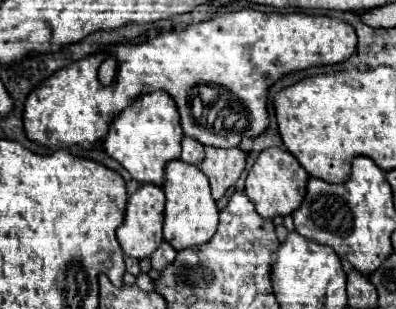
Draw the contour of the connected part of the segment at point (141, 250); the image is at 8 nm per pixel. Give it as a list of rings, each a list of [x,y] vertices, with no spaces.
[[[142,183],[128,197],[124,221],[116,229],[118,243],[126,255],[142,259],[142,257],[150,257],[154,253],[154,249],[158,249],[158,245],[162,243],[162,221],[164,221],[162,213],[164,213],[164,191],[162,191],[162,187],[158,187],[154,183]]]

